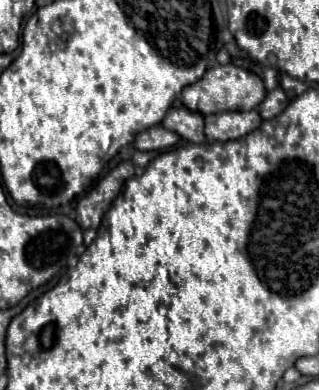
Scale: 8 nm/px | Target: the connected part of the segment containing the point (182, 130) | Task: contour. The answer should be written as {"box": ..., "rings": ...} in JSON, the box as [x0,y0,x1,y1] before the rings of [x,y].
{"box":[162,108,206,144],"rings":[[[170,108],[170,112],[162,120],[162,126],[168,128],[168,130],[174,130],[176,134],[180,134],[182,138],[186,138],[194,144],[206,142],[204,116],[198,114],[198,112],[188,110],[188,108],[174,108],[174,110]]]}

